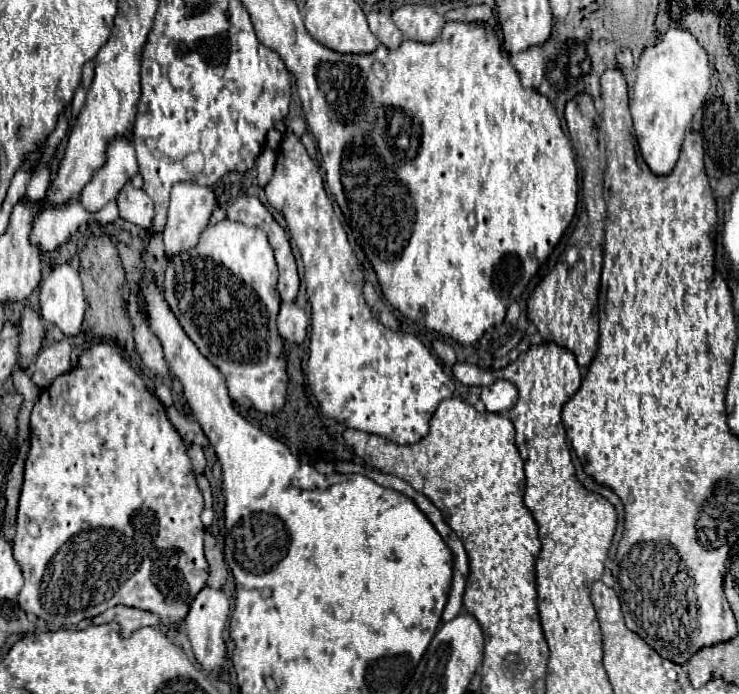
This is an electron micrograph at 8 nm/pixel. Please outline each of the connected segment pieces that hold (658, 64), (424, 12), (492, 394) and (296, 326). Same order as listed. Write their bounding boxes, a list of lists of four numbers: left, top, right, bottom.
[[630,27,710,175],[392,5,442,43],[480,379,518,413],[278,303,308,343]]

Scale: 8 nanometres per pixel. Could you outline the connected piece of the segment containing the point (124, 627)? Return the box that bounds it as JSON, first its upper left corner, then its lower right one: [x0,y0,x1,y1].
[92,605,158,639]

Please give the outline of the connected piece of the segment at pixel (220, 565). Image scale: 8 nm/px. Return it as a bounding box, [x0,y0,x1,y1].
[204,533,228,589]

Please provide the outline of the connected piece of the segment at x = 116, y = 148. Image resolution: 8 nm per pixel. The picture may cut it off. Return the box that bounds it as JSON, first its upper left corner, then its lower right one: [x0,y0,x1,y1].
[80,139,138,213]

